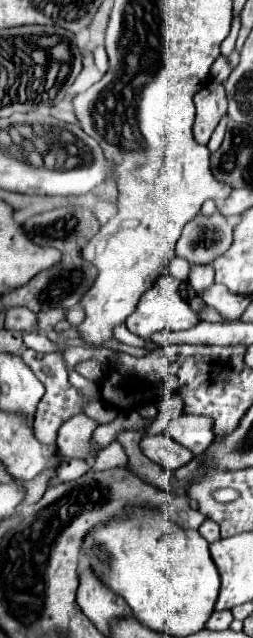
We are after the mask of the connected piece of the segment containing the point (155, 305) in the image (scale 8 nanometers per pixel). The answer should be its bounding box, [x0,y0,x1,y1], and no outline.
[127,274,199,338]

